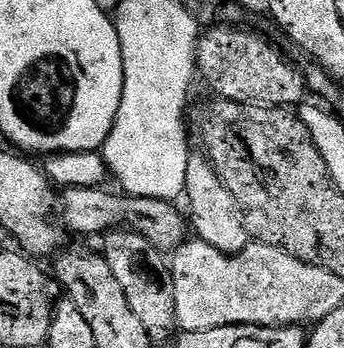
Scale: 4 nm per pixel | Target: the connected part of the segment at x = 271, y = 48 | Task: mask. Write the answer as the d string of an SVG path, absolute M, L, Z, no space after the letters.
M222 25L219 29L210 29L198 38L197 72L210 84L210 89L221 100L235 101L241 105L269 105L271 107L298 107L307 100L308 86L306 73L298 70L276 46L265 41L258 33L250 29L233 29L230 25Z

